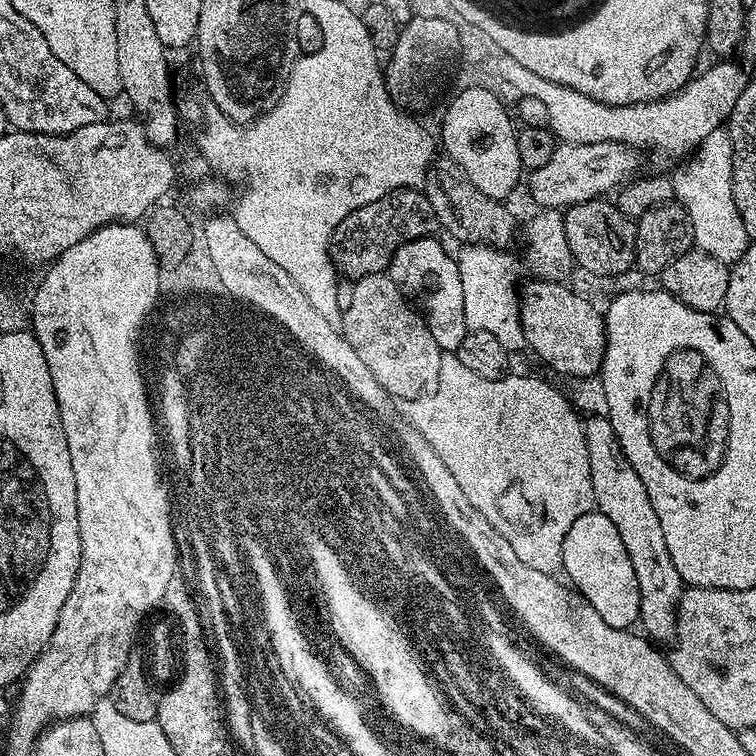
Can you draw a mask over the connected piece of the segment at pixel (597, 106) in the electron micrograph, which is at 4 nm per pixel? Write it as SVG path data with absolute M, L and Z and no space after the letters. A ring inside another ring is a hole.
M501 55L500 61L495 61L494 72L509 84L520 96L539 98L550 110L548 127L557 141L570 144L589 144L590 142L618 142L630 148L660 148L664 156L687 157L695 152L697 146L714 130L727 121L734 110L734 102L738 102L738 94L748 85L749 77L740 76L740 72L724 58L712 62L708 69L697 71L688 81L685 88L680 88L672 96L667 96L645 104L627 104L613 106L603 104L594 98L586 98L586 94L578 94L578 90L570 90L558 82L550 82L546 78L538 78L528 67L523 67L513 58Z

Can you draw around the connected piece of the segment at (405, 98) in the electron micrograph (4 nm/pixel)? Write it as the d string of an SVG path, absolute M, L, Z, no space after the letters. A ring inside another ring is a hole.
M413 15L412 21L399 29L396 45L387 53L383 65L384 81L390 98L401 110L420 114L428 104L428 83L451 62L457 59L461 36L449 22Z

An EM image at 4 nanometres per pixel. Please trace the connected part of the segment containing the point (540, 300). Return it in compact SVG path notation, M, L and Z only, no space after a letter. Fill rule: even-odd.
M537 278L529 280L519 293L519 313L525 345L529 349L532 347L531 355L536 355L560 376L595 377L604 361L606 346L601 309L571 292L567 283Z

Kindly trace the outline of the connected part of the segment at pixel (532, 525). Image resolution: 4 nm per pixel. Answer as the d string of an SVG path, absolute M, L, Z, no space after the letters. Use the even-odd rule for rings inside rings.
M446 354L438 366L436 387L423 396L403 400L398 406L408 426L426 438L450 474L454 474L472 506L510 542L514 554L518 554L526 566L549 574L561 571L566 530L570 530L582 514L596 508L584 425L573 401L565 393L564 396L554 385L539 380L536 374L505 374L498 380L486 380L458 362L454 354ZM524 410L526 420L520 424L520 412Z

